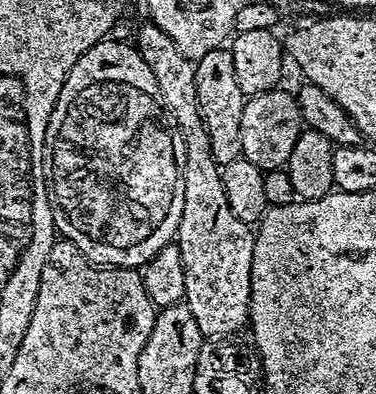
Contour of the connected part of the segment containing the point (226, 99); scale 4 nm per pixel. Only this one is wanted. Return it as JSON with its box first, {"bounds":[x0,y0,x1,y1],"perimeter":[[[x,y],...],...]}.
{"bounds":[195,48,245,166],"perimeter":[[[230,48],[210,49],[203,57],[195,61],[199,106],[210,131],[211,149],[220,166],[228,165],[242,154],[241,115],[245,104],[245,95],[237,81],[233,55]]]}

